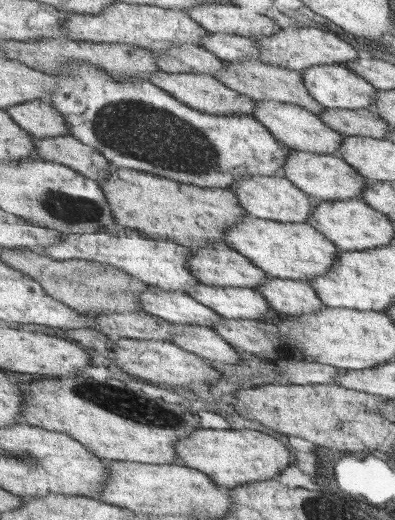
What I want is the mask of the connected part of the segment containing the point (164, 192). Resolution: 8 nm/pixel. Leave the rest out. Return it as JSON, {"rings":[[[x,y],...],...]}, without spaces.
{"rings":[[[115,165],[109,178],[100,184],[116,223],[153,238],[194,240],[194,244],[206,246],[224,241],[224,233],[232,229],[240,217],[249,216],[240,206],[238,195],[230,189],[204,188]]]}

